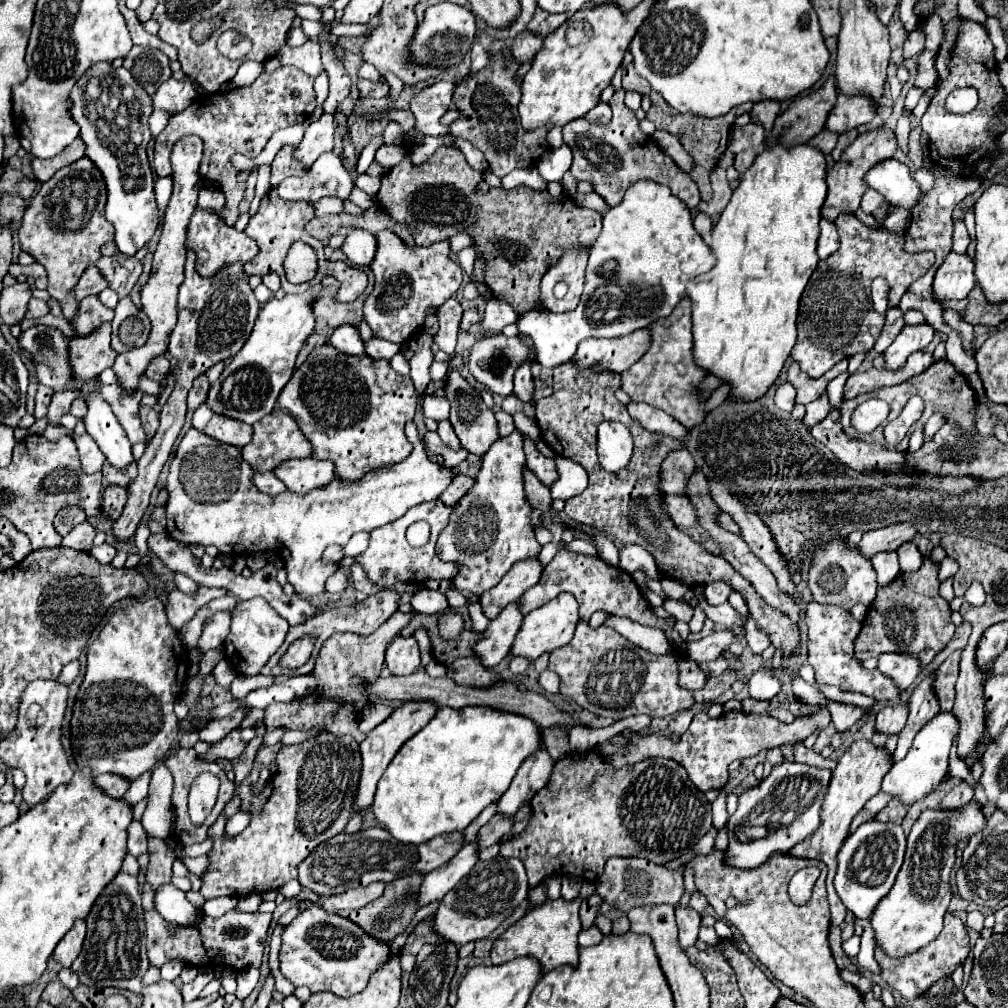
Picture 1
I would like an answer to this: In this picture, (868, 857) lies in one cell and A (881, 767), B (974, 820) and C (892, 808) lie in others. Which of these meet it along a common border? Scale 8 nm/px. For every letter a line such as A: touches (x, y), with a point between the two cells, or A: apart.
A: touches (835, 874)
B: touches (895, 879)
C: touches (883, 821)

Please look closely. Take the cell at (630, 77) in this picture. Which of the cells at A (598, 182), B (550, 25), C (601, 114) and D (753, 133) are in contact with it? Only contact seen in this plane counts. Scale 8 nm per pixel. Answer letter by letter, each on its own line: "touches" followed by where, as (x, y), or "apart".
A: touches (697, 189)
B: apart
C: apart
D: touches (728, 137)

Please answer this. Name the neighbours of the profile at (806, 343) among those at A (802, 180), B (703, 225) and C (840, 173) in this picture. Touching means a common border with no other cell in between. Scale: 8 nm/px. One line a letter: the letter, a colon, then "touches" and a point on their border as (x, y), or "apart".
A: touches (798, 307)
B: apart
C: touches (842, 212)

